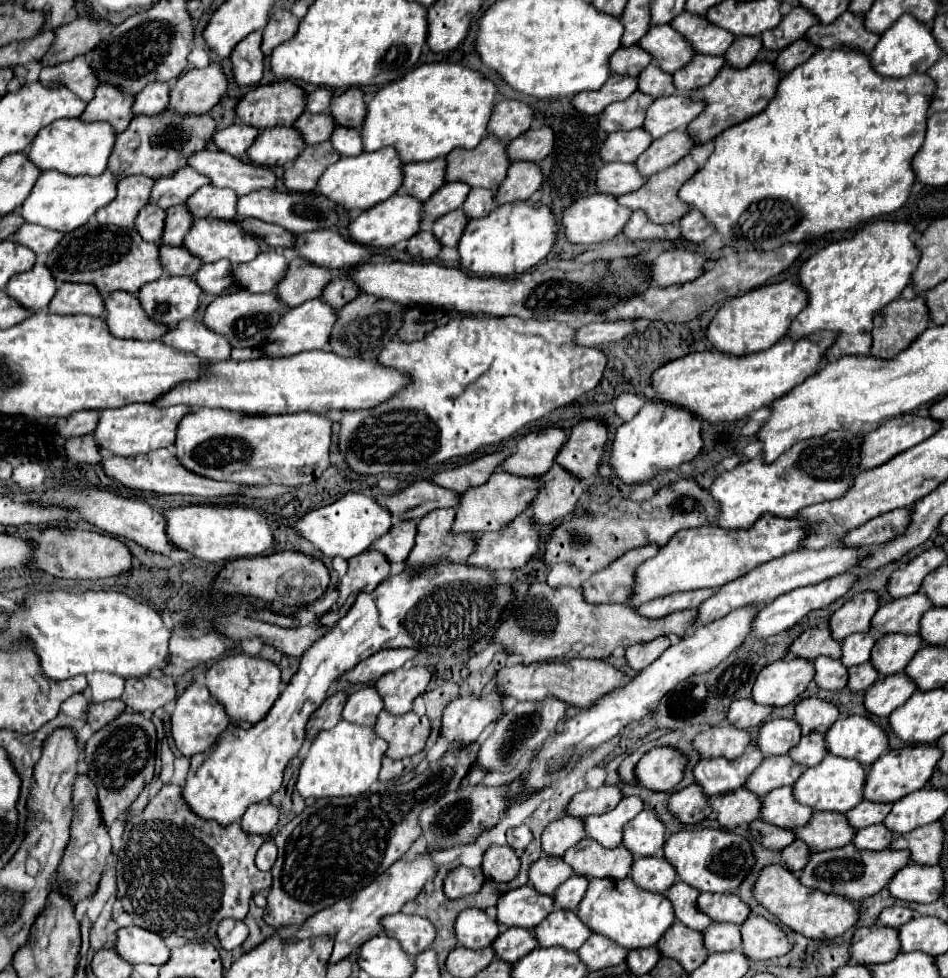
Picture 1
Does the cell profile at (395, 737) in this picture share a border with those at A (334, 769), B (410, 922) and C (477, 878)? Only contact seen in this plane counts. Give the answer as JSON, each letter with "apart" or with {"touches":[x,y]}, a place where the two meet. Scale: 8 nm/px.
{"A":{"touches":[383,739]},"B":"apart","C":"apart"}

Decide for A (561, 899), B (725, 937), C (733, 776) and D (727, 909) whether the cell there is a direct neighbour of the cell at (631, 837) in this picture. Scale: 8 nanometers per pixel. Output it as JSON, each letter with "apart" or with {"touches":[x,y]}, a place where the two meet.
{"A":"apart","B":"apart","C":"apart","D":"apart"}

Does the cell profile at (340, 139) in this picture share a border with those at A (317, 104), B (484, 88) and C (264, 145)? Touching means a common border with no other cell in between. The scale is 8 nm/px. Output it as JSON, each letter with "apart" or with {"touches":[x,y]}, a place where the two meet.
{"A":"apart","B":{"touches":[360,140]},"C":"apart"}

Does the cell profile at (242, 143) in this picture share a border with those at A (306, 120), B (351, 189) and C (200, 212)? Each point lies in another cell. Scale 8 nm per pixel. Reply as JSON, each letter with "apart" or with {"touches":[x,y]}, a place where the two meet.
{"A":"apart","B":"apart","C":"apart"}

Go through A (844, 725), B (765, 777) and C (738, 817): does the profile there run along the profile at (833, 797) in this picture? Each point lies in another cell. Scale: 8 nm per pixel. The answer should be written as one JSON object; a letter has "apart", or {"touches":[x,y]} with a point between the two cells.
{"A":{"touches":[848,758]},"B":{"touches":[798,777]},"C":"apart"}

